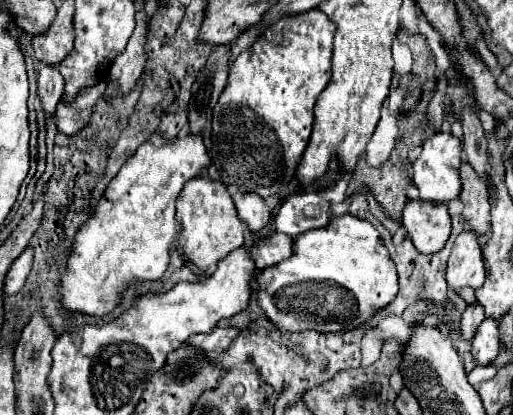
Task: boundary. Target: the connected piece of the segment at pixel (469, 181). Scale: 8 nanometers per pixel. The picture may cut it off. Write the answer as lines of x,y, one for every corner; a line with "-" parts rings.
467,161
461,163
459,175
461,175
461,185
463,185
459,199
465,203
465,211
463,211
465,225
471,227
475,233
483,235
487,233
487,227
491,227
487,177
477,175
475,169

